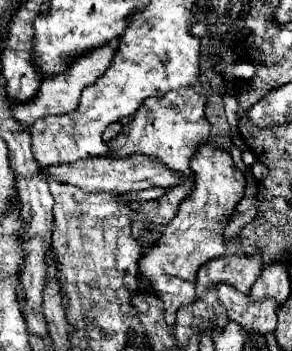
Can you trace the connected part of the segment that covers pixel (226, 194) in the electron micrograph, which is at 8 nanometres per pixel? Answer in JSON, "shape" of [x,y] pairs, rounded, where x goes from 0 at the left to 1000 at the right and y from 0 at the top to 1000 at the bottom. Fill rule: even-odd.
{"shape":[[[699,425],[699,436],[664,436],[651,481],[664,487],[671,533],[651,561],[616,578],[603,618],[562,647],[548,698],[534,698],[534,709],[507,709],[507,721],[493,721],[473,744],[479,823],[493,823],[493,789],[507,789],[507,823],[534,829],[555,852],[568,920],[582,932],[596,926],[603,886],[651,869],[671,846],[671,778],[685,755],[774,721],[767,658],[842,538],[836,499],[801,476],[795,447],[753,425]]]}

